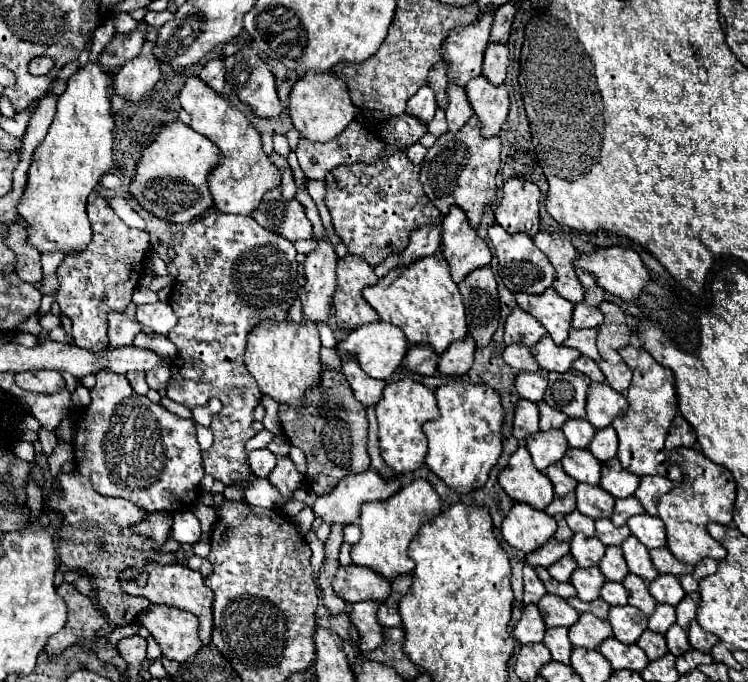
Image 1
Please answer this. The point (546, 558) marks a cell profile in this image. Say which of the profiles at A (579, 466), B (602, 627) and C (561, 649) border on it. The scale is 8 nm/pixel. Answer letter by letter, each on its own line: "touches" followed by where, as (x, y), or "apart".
A: apart
B: apart
C: apart

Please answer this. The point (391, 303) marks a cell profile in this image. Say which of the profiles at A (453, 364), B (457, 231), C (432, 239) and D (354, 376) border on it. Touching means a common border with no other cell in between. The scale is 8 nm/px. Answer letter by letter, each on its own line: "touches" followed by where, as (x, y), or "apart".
A: touches (453, 341)
B: touches (447, 265)
C: touches (420, 257)
D: apart

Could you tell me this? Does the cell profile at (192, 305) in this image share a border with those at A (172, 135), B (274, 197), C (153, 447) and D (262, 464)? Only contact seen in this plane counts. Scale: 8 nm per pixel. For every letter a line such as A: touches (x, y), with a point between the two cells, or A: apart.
A: touches (198, 217)
B: touches (271, 230)
C: touches (202, 462)
D: touches (248, 464)

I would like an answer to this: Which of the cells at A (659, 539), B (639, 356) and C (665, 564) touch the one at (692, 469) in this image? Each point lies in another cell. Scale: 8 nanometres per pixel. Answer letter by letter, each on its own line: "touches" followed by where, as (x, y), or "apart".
A: touches (665, 529)
B: touches (679, 469)
C: touches (677, 558)

